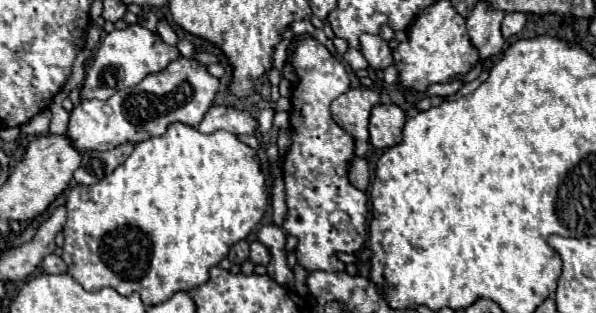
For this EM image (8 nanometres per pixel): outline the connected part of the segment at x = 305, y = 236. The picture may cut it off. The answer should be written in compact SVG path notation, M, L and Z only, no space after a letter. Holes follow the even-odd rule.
M294 37L288 45L288 61L298 79L292 85L290 129L292 145L284 157L284 183L288 215L284 231L298 237L296 257L308 271L344 271L336 253L354 253L366 241L368 199L348 181L348 167L354 159L354 139L330 117L330 103L350 89L350 75L328 47L312 37ZM332 211L344 211L350 217L346 229L338 231L328 221Z

